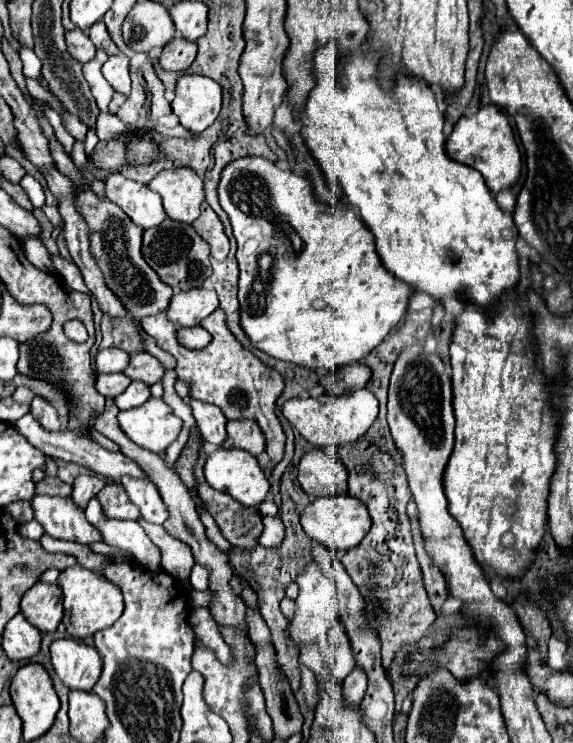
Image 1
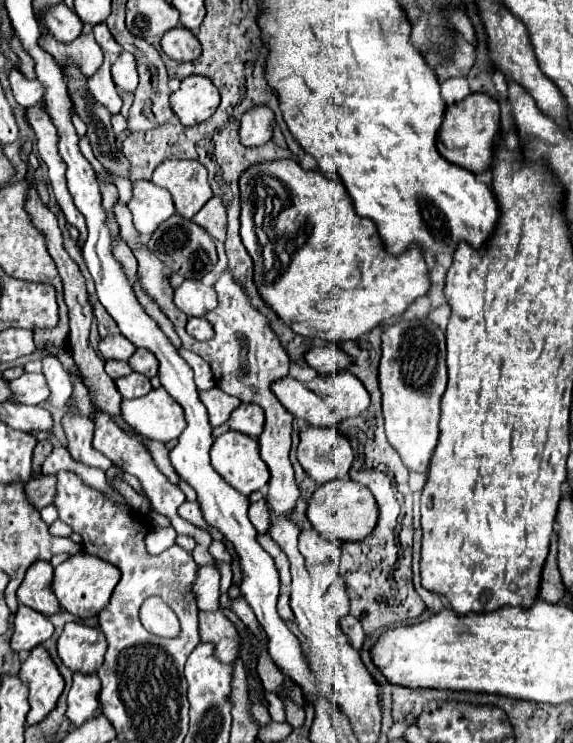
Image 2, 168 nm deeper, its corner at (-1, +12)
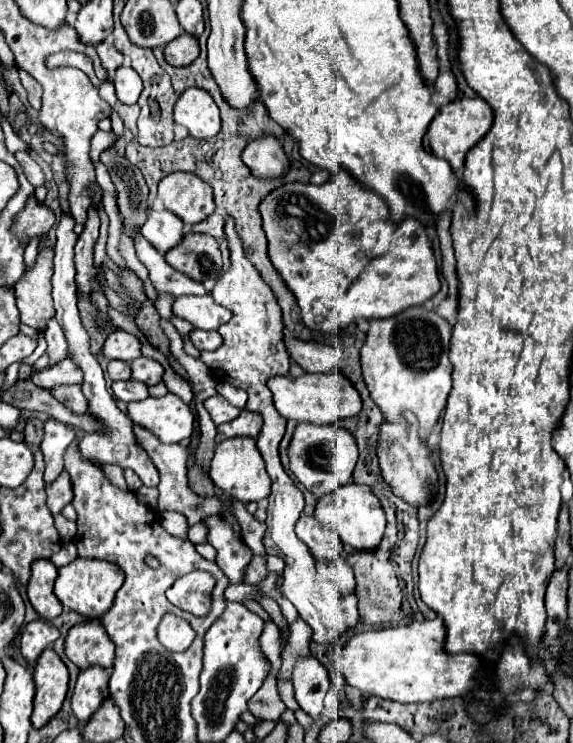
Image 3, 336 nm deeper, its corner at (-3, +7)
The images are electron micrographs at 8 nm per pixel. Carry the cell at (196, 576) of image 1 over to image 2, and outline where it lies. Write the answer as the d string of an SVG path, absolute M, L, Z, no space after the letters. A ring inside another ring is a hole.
M211 542L211 546L209 546L209 552L211 552L211 556L215 558L215 560L225 560L225 562L231 562L231 554L229 554L229 550L225 548L225 544L223 542Z

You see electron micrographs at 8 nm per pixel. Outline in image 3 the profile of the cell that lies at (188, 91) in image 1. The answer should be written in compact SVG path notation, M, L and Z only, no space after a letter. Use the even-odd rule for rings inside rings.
M199 87L187 89L175 105L175 123L187 127L195 139L209 139L219 133L219 107L211 95Z

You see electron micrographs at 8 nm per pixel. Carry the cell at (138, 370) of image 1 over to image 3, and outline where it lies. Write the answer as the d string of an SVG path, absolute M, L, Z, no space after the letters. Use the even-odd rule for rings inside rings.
M139 357L139 359L131 361L131 369L133 369L133 379L143 381L145 385L157 385L165 373L161 363L147 359L147 357Z

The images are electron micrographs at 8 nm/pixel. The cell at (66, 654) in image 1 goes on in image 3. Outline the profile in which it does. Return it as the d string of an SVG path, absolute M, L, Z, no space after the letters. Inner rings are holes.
M87 619L69 629L65 641L65 655L79 669L87 669L91 665L101 665L109 669L113 667L115 645L99 619Z

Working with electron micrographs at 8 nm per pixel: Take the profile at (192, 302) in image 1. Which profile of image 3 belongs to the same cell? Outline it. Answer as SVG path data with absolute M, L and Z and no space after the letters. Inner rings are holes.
M185 295L175 299L173 315L191 323L193 329L205 329L205 331L219 329L219 325L231 319L231 311L217 305L211 295L203 295L203 297Z

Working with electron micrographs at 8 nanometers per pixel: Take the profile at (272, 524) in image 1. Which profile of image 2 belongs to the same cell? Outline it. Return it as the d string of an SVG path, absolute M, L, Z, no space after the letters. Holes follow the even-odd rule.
M259 500L249 506L249 520L259 534L267 532L269 524L271 524L271 510L269 510L267 500Z

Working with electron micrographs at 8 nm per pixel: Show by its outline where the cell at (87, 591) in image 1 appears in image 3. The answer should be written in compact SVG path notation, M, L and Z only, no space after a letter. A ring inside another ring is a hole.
M77 557L75 561L59 569L59 577L55 581L55 595L71 611L77 611L87 619L99 619L113 605L115 593L121 589L123 581L125 573L119 569L119 565L99 559Z

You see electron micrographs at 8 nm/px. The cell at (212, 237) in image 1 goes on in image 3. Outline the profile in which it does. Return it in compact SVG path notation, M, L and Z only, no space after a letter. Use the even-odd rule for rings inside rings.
M215 211L215 213L209 215L205 221L195 223L195 225L191 227L191 231L195 231L195 233L207 233L207 235L211 235L211 237L215 237L215 239L219 241L219 239L225 237L225 233L223 233L223 223L225 223L223 213L221 213L221 211Z

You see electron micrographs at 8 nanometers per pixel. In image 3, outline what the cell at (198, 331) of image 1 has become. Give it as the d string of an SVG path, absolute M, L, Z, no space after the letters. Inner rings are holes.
M193 329L189 337L191 337L193 345L199 351L215 351L223 343L223 337L217 331L199 331L199 329Z

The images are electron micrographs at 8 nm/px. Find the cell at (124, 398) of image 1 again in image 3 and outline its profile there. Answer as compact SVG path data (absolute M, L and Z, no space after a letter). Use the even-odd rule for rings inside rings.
M127 379L127 381L113 381L111 383L111 393L115 399L131 403L131 401L141 401L147 399L147 385L135 381L135 379Z

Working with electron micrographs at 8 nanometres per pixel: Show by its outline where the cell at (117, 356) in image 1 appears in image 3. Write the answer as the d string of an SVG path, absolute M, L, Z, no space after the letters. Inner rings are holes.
M113 331L103 345L103 353L105 357L111 359L121 359L131 363L133 359L141 357L141 343L135 335L127 333L127 331Z

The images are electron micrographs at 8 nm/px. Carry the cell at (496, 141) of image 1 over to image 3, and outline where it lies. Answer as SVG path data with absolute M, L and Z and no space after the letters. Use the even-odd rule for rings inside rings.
M481 97L455 99L451 103L439 107L439 113L431 121L429 131L425 135L425 147L429 143L431 153L439 159L445 159L451 165L451 169L463 169L465 153L485 137L491 123L493 123L493 111L487 103L481 101Z

